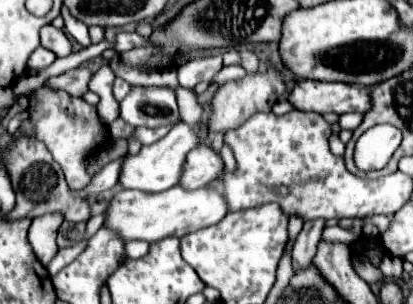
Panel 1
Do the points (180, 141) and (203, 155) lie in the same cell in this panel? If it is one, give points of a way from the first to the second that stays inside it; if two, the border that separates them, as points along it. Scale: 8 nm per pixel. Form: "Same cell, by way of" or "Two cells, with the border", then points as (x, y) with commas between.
Two cells, with the border (179, 185), (180, 178), (183, 174), (184, 164), (186, 164), (186, 156), (191, 152), (191, 149), (197, 148), (202, 142)

